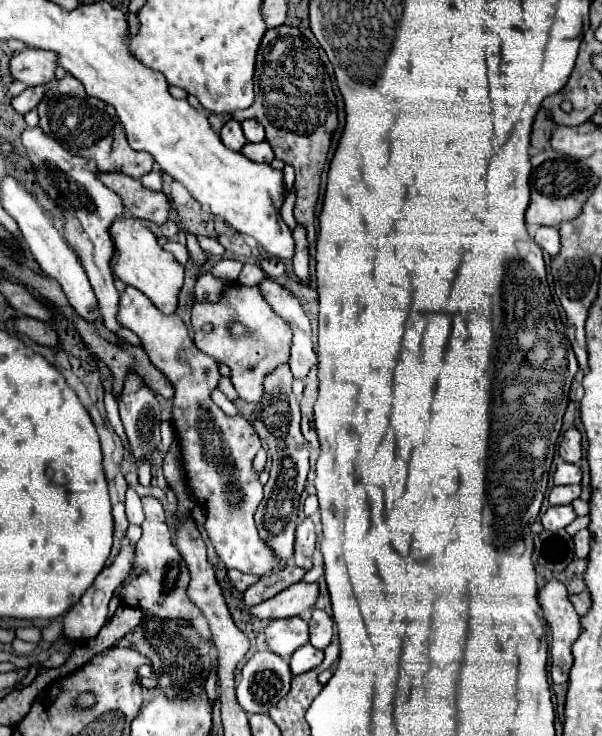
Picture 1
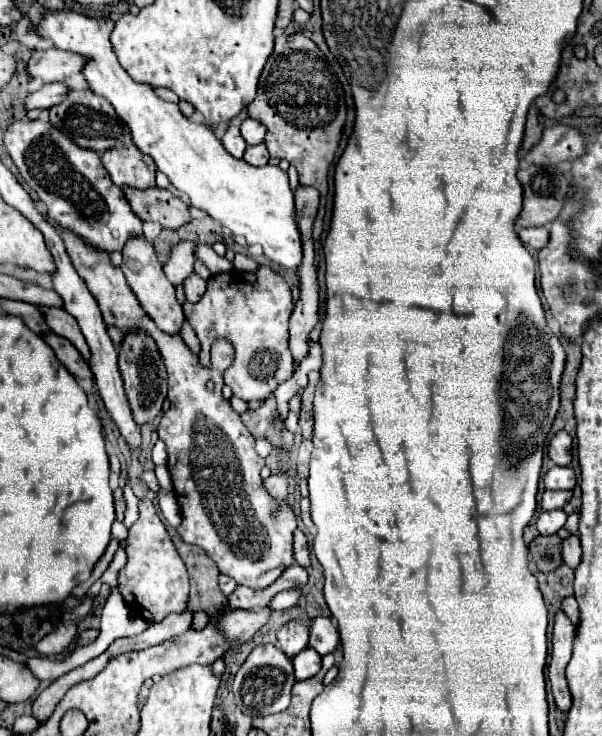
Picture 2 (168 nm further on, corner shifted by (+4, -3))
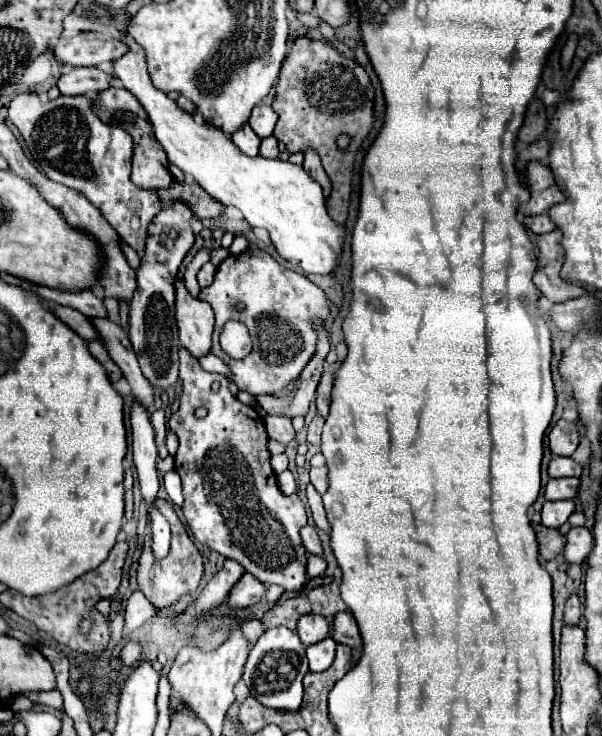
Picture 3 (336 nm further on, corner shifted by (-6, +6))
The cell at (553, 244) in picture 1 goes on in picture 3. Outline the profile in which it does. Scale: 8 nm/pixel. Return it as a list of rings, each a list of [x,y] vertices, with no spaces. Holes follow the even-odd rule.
[[[540,213],[540,215],[530,215],[530,217],[524,217],[522,223],[532,229],[534,233],[548,233],[548,231],[554,231],[556,225],[550,221],[550,217],[546,213]]]

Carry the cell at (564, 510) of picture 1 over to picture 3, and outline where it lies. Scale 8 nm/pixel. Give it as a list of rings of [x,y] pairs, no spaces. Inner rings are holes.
[[[546,501],[542,507],[542,525],[558,529],[574,511],[574,501]]]

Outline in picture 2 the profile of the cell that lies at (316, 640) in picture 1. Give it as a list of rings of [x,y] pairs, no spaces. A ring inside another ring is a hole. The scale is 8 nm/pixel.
[[[318,616],[310,626],[310,646],[320,654],[328,654],[338,646],[338,630],[330,618]]]

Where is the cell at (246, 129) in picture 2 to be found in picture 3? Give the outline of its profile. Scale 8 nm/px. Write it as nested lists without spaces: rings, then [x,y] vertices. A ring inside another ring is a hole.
[[[256,105],[252,109],[252,115],[250,115],[250,121],[248,125],[254,129],[254,133],[260,137],[260,139],[266,139],[272,135],[274,127],[276,127],[276,113],[270,105]]]

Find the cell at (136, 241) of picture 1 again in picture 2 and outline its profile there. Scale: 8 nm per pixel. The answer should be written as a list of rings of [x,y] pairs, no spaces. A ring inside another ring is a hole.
[[[142,234],[140,236],[132,236],[126,242],[126,246],[122,250],[122,256],[124,256],[124,262],[122,262],[120,268],[122,268],[124,276],[126,276],[126,282],[130,284],[132,292],[136,294],[138,302],[146,310],[146,314],[156,322],[156,326],[160,330],[164,330],[168,334],[178,334],[180,326],[184,322],[184,312],[182,312],[182,306],[176,300],[172,282],[168,282],[168,278],[166,278],[166,274],[162,270],[162,264],[156,258],[154,246]]]

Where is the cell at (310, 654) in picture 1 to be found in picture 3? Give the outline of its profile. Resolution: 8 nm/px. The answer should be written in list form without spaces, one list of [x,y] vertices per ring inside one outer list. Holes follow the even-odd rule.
[[[330,637],[320,643],[310,645],[306,649],[306,655],[310,661],[310,671],[326,671],[334,661],[334,649],[336,649],[336,643]]]

